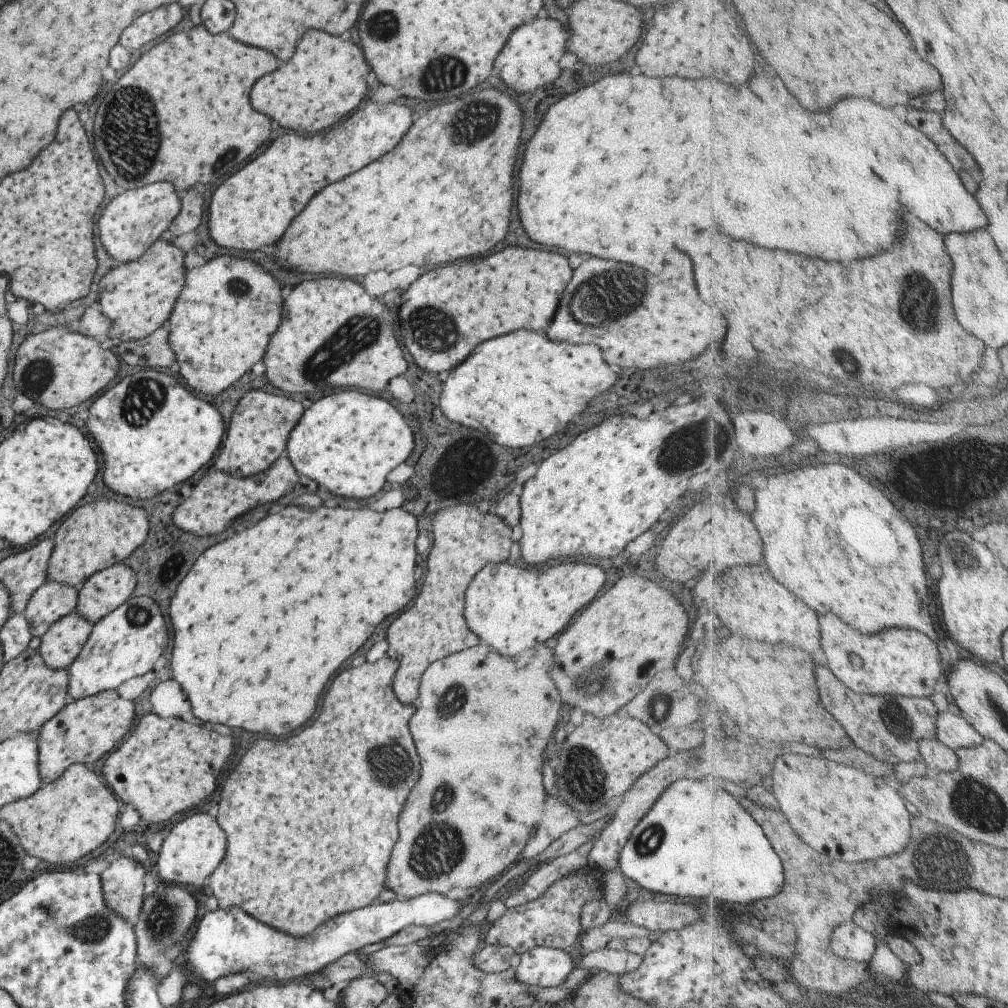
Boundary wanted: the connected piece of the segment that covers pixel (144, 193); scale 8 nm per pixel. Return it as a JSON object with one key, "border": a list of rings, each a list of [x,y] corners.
{"border":[[[153,182],[135,190],[125,190],[109,200],[97,218],[97,236],[105,252],[119,262],[135,260],[168,224],[180,209],[180,193],[169,182]]]}

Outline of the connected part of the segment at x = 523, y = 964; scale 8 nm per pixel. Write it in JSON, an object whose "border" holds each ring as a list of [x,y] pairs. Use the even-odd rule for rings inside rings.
{"border":[[[533,947],[516,956],[512,971],[515,980],[530,988],[559,986],[575,968],[569,955],[551,947]]]}

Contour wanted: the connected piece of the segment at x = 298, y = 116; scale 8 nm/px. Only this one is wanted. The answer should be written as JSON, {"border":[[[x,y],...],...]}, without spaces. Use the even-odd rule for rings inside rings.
{"border":[[[305,30],[293,56],[253,84],[249,94],[251,106],[287,130],[313,134],[329,128],[357,108],[365,96],[367,74],[369,68],[357,46],[325,32]]]}

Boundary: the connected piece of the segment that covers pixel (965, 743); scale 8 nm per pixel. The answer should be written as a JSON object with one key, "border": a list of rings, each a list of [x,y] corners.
{"border":[[[943,711],[938,716],[937,739],[954,751],[981,746],[983,735],[961,714]]]}

